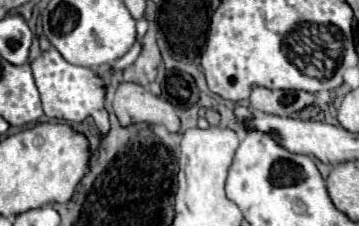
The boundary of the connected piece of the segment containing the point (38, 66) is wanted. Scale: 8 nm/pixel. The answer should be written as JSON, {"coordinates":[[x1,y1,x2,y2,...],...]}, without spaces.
{"coordinates":[[49,48,39,58,31,62,35,86,41,94,45,116,53,116,59,122,83,122,85,118,93,118,99,134,105,138,109,132,109,112,105,108,105,82,91,70,83,66,69,64,55,48]]}

